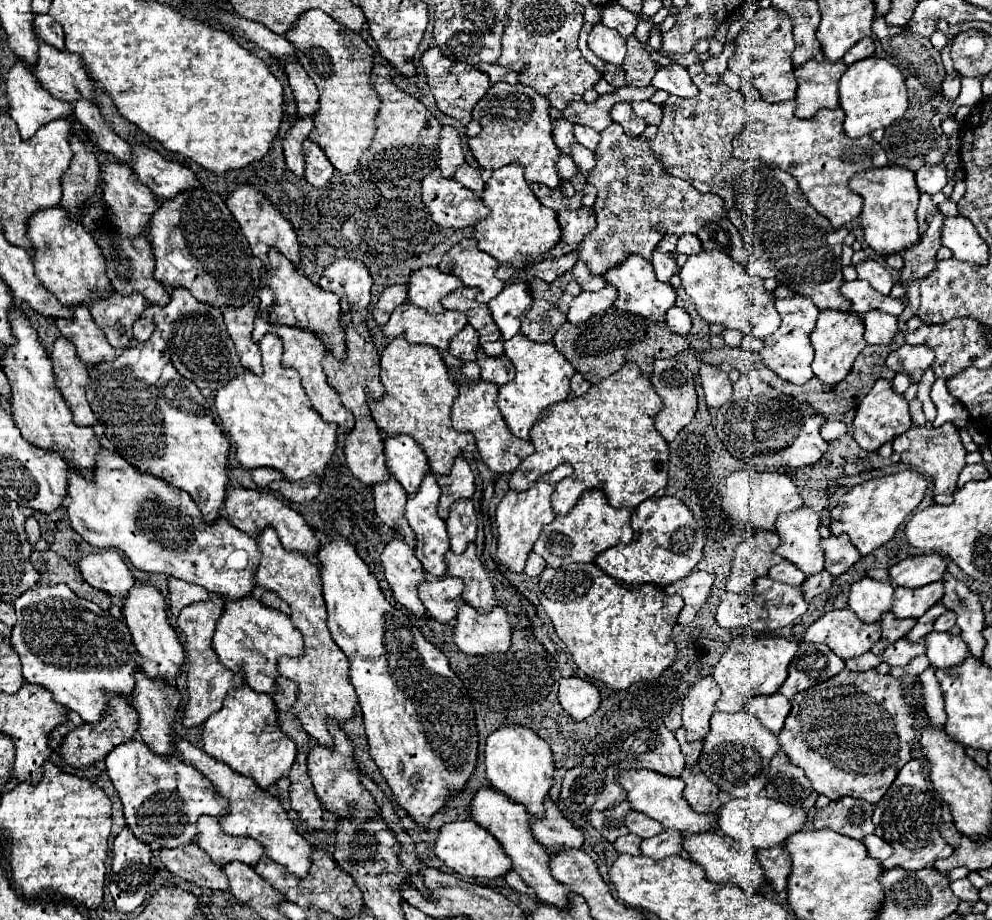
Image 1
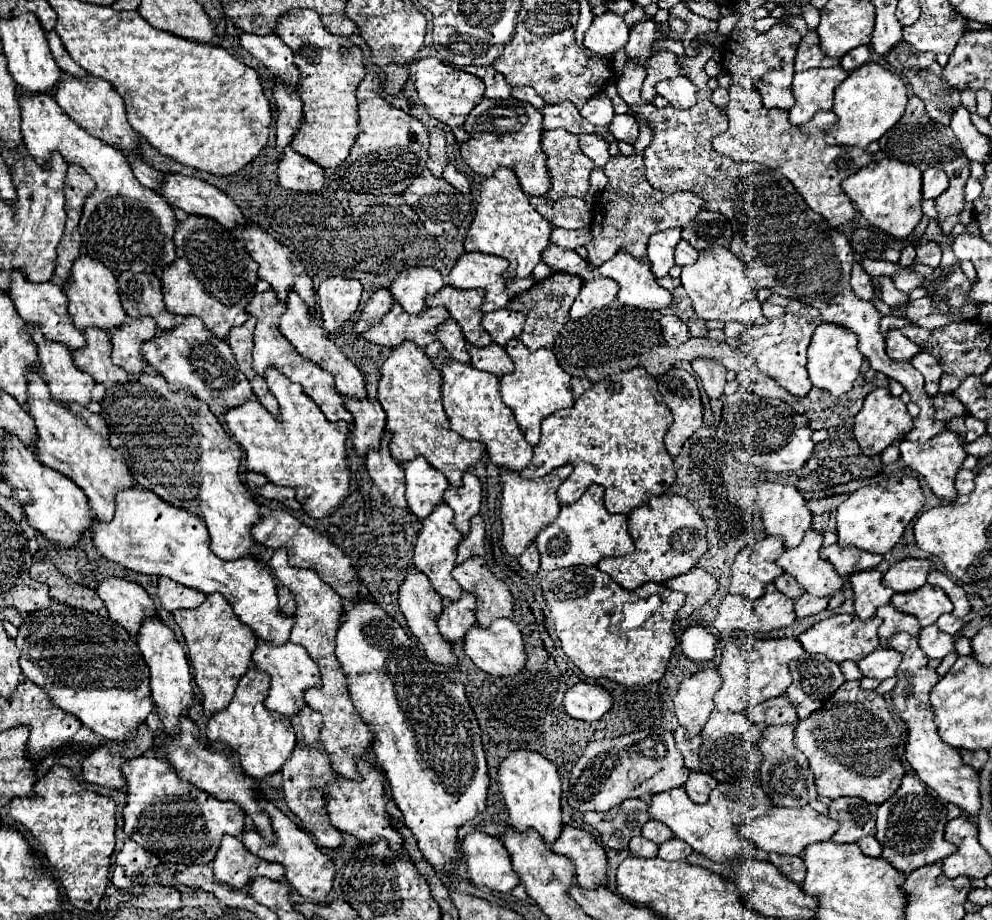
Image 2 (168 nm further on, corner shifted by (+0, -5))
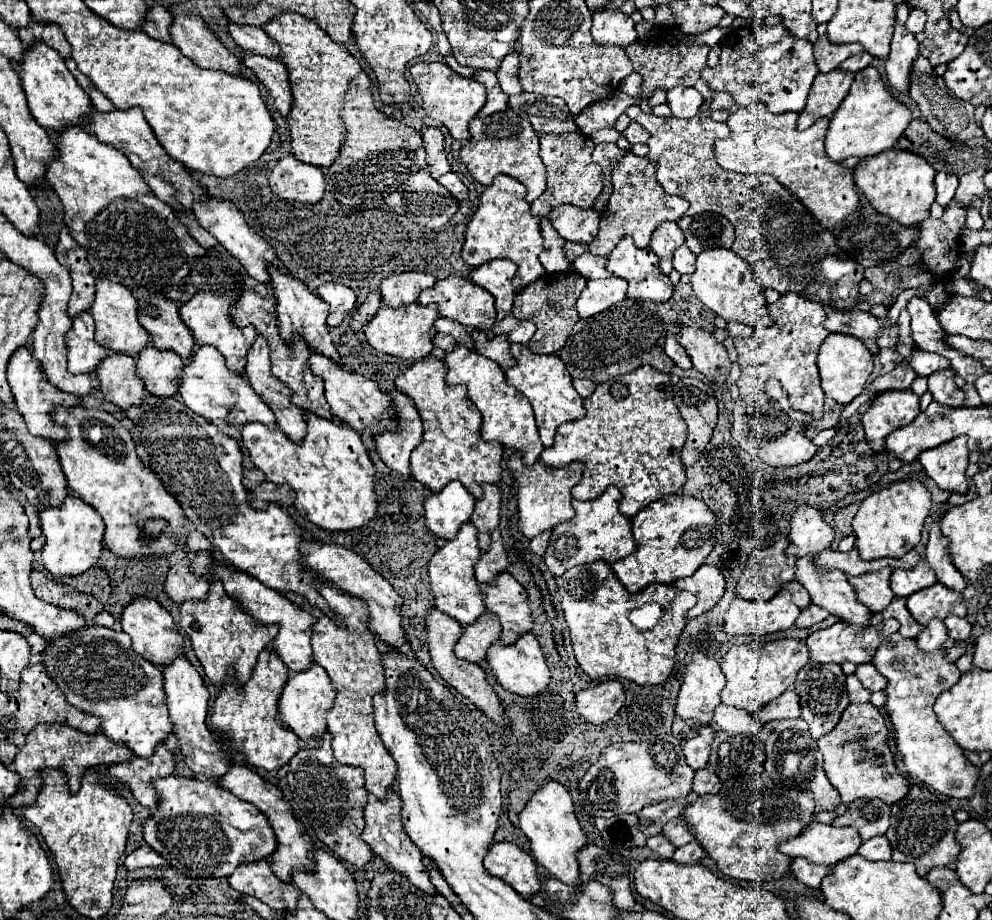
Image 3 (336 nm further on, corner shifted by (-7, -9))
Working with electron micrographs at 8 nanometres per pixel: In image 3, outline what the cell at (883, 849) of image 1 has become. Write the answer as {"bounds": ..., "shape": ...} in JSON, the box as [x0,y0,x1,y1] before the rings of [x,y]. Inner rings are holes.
{"bounds":[858,836,890,860],"shape":[[[878,836],[878,838],[864,842],[860,846],[858,854],[862,854],[868,860],[890,860],[890,844],[888,844],[886,836]]]}

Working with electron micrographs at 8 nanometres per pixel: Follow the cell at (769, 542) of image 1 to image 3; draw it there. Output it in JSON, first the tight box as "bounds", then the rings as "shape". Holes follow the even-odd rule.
{"bounds":[736,538,796,602],"shape":[[[782,538],[770,548],[750,552],[746,568],[736,586],[736,596],[756,602],[772,600],[782,584],[790,582],[796,572],[796,558],[784,554],[788,544],[788,538]]]}

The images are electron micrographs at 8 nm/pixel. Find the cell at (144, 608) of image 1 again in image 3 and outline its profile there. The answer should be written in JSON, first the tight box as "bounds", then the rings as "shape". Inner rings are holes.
{"bounds":[162,656,230,780],"shape":[[[178,656],[172,662],[164,664],[162,668],[164,674],[164,692],[166,692],[166,706],[170,710],[170,720],[174,724],[174,736],[180,742],[180,752],[184,756],[186,766],[192,772],[202,772],[208,774],[212,780],[218,780],[230,764],[228,754],[224,748],[210,736],[210,730],[206,726],[206,702],[210,698],[202,676],[198,670],[190,664],[186,656]]]}

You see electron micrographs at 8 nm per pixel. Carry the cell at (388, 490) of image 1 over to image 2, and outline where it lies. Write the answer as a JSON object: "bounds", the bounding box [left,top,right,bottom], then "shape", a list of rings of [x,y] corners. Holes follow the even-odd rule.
{"bounds":[365,432,407,508],"shape":[[[385,432],[379,450],[367,452],[367,456],[365,456],[367,472],[389,502],[393,502],[399,508],[407,508],[403,468],[399,462],[393,460],[393,456],[389,452],[389,440],[391,440],[391,434]]]}

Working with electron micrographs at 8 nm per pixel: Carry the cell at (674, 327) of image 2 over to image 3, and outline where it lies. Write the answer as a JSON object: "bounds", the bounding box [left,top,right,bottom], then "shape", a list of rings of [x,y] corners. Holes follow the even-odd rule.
{"bounds":[664,332,692,368],"shape":[[[678,332],[666,336],[664,352],[674,360],[676,366],[680,366],[680,368],[692,368],[692,362],[690,362],[690,356],[688,356],[686,348],[678,342]]]}

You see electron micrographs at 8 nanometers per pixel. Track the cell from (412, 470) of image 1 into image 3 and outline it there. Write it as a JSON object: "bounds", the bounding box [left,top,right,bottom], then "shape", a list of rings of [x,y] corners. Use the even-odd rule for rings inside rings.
{"bounds":[424,482,476,540],"shape":[[[458,482],[446,484],[440,492],[430,492],[424,498],[426,526],[440,538],[448,540],[458,532],[460,524],[470,520],[476,498]]]}

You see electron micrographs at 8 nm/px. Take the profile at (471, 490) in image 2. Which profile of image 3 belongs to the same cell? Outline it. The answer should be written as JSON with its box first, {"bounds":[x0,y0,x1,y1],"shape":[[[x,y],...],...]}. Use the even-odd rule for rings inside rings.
{"bounds":[472,484,500,552],"shape":[[[484,484],[484,496],[476,500],[472,524],[478,528],[478,548],[484,552],[490,544],[490,532],[498,526],[500,516],[500,490],[496,484]]]}

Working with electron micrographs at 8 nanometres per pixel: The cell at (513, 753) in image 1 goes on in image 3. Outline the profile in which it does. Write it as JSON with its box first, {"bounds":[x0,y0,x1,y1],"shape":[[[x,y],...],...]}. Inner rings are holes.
{"bounds":[520,778,586,884],"shape":[[[546,778],[538,786],[538,790],[530,798],[530,804],[526,804],[526,808],[520,812],[520,828],[530,842],[530,852],[534,860],[542,868],[546,868],[560,882],[580,884],[576,852],[586,844],[586,836],[574,816],[570,792],[560,782]]]}

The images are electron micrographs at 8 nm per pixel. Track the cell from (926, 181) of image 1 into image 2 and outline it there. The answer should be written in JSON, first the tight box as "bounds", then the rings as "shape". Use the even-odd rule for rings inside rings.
{"bounds":[923,168,949,200],"shape":[[[927,168],[923,172],[923,198],[935,200],[949,186],[949,178],[939,168]]]}

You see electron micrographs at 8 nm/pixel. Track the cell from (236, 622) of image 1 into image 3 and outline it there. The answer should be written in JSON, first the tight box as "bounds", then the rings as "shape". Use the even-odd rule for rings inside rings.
{"bounds":[278,662,336,746],"shape":[[[312,662],[308,666],[308,670],[294,672],[292,676],[288,676],[288,680],[284,684],[284,690],[282,690],[282,696],[278,700],[278,716],[298,736],[302,736],[304,742],[314,738],[314,746],[320,746],[318,738],[326,730],[326,710],[334,702],[334,696],[336,696],[336,692],[330,684],[330,678],[328,678],[326,670],[320,664]]]}

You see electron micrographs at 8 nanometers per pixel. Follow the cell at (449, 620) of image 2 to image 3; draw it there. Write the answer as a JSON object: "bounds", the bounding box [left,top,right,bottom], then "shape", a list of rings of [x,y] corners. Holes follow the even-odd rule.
{"bounds":[454,612,500,664],"shape":[[[484,612],[472,624],[462,628],[462,636],[456,642],[454,652],[462,660],[480,664],[484,662],[486,648],[494,644],[498,638],[500,638],[498,616],[494,616],[492,612]]]}

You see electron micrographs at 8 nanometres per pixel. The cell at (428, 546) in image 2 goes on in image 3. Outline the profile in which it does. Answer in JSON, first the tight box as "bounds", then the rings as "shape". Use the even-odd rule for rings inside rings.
{"bounds":[428,522,486,624],"shape":[[[464,522],[454,538],[446,540],[444,546],[436,550],[436,554],[430,558],[428,574],[430,574],[430,590],[434,594],[436,608],[452,618],[456,618],[460,624],[472,624],[478,614],[486,612],[484,600],[478,590],[478,582],[474,580],[474,560],[478,560],[480,550],[476,546],[476,526],[472,522]]]}

